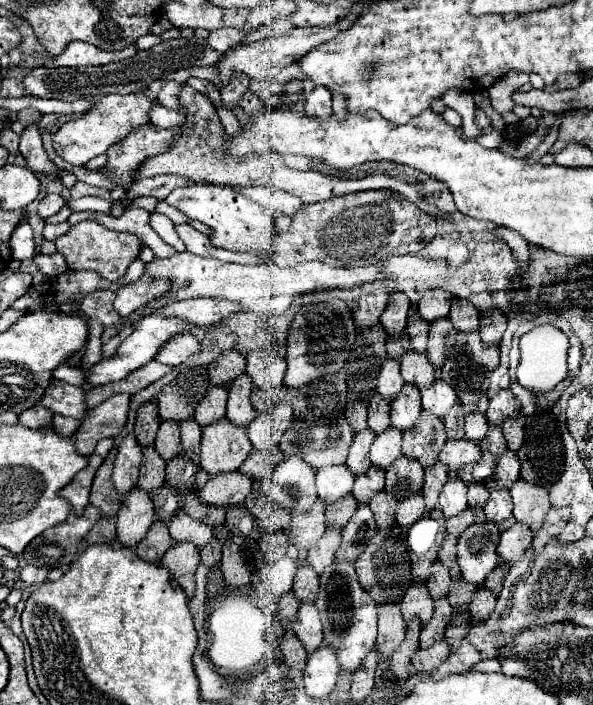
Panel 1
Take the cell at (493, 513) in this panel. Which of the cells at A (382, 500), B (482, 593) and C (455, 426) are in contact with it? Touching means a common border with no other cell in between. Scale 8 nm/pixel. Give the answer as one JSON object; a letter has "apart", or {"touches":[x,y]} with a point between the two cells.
{"A":"apart","B":"apart","C":"apart"}

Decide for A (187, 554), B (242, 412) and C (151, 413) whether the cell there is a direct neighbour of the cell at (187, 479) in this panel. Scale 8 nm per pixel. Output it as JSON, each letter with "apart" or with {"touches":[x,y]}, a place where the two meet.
{"A":"apart","B":"apart","C":"apart"}

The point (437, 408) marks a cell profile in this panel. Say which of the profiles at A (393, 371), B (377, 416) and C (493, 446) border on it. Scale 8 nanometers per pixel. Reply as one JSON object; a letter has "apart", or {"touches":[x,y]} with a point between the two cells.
{"A":"apart","B":"apart","C":"apart"}

